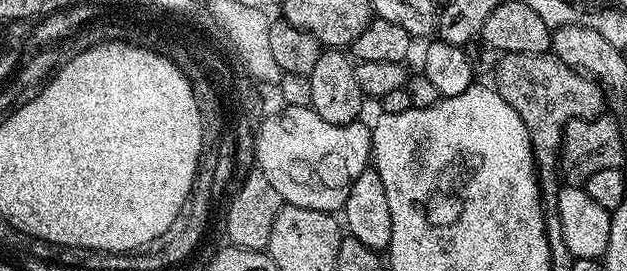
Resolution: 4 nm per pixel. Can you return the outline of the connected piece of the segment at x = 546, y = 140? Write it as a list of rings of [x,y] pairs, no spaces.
[[[505,53],[494,67],[493,86],[504,101],[516,109],[520,121],[530,132],[530,145],[534,155],[536,175],[539,180],[559,174],[559,152],[562,150],[560,125],[572,121],[572,113],[582,113],[582,119],[597,116],[604,107],[604,91],[597,82],[586,78],[573,67],[554,58],[553,54],[529,55]]]

